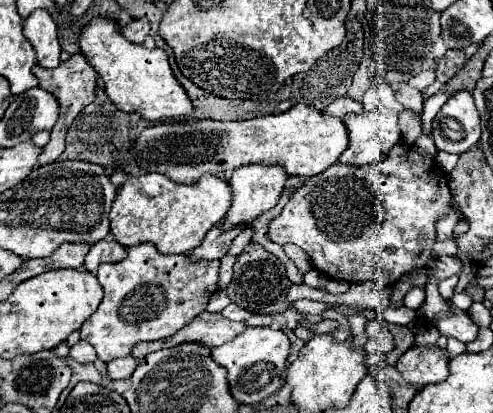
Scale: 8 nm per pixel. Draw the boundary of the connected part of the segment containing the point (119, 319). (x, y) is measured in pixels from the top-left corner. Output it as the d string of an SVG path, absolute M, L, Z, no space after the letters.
M138 244L128 248L128 256L116 264L102 264L96 272L100 286L104 288L104 298L98 310L84 322L80 328L82 338L96 348L100 360L110 362L132 352L132 346L144 340L162 340L176 334L180 328L190 324L198 314L202 314L208 306L210 296L218 290L218 260L204 260L200 264L192 264L184 254L160 254L154 244Z

